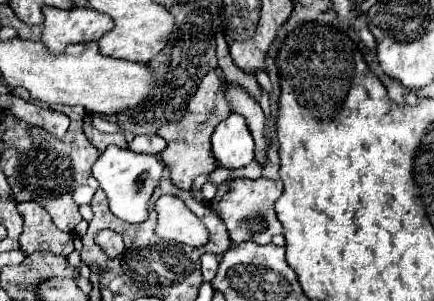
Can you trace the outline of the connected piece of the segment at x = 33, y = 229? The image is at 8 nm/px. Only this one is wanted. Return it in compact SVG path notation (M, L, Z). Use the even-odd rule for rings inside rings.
M38 202L18 204L18 212L24 216L24 232L20 236L20 246L26 254L32 252L52 252L68 256L74 252L74 238L54 226L50 214Z

